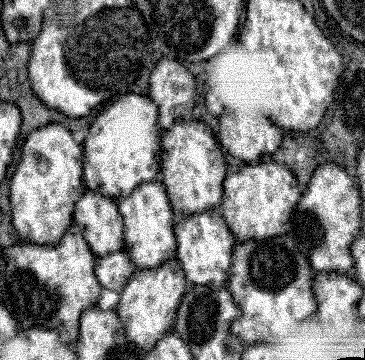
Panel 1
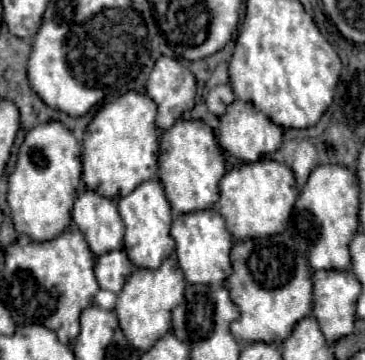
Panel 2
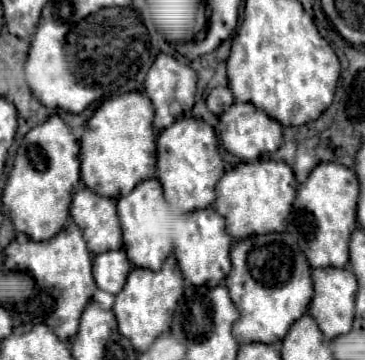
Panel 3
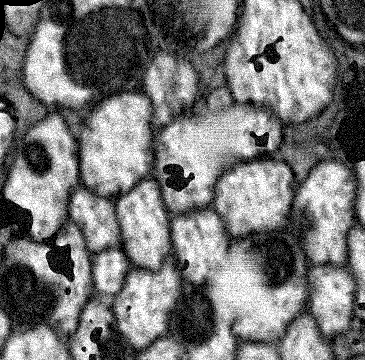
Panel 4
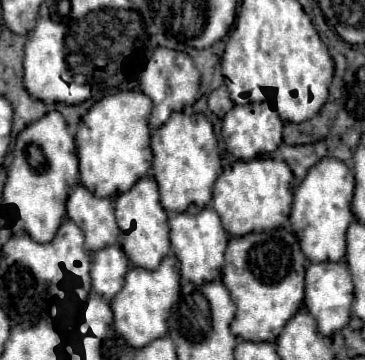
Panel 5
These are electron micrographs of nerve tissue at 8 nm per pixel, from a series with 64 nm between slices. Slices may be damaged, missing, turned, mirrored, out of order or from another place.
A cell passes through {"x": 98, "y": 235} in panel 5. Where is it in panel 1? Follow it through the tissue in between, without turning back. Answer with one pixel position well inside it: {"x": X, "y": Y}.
{"x": 102, "y": 227}

